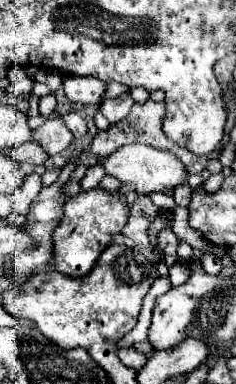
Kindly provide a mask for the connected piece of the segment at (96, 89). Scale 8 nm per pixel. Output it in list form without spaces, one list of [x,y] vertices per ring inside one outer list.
[[[64,77],[62,87],[70,101],[82,105],[98,105],[104,93],[104,81],[94,77]]]

